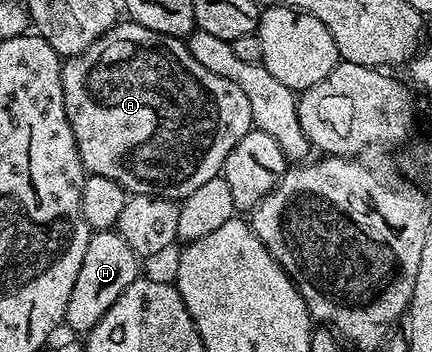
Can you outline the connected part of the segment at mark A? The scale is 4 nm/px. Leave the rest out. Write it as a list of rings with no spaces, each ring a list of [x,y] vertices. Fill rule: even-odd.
[[[131,19],[121,20],[80,54],[67,58],[60,74],[66,115],[85,170],[118,183],[128,195],[183,201],[202,183],[221,176],[226,155],[254,127],[252,105],[236,81],[206,71],[181,38],[150,31]]]

